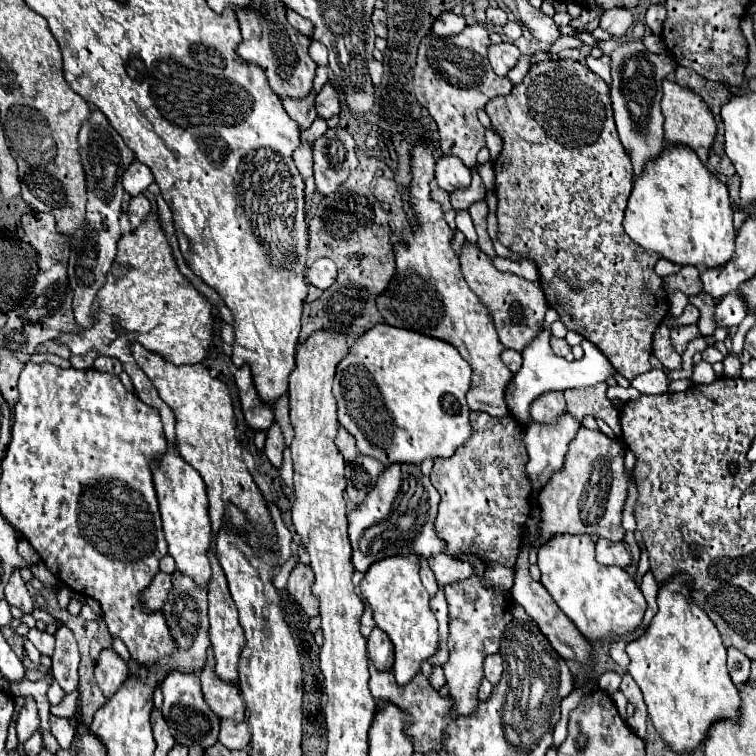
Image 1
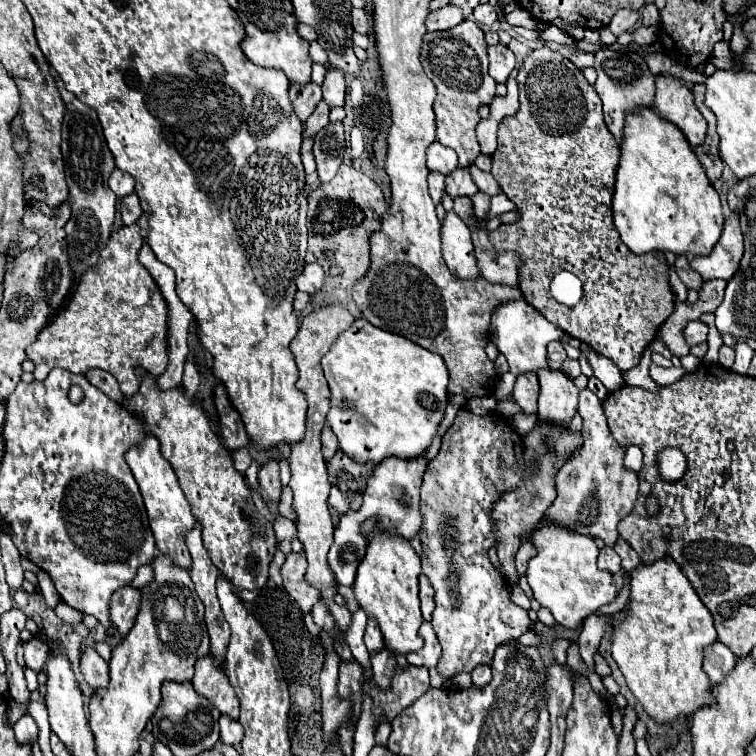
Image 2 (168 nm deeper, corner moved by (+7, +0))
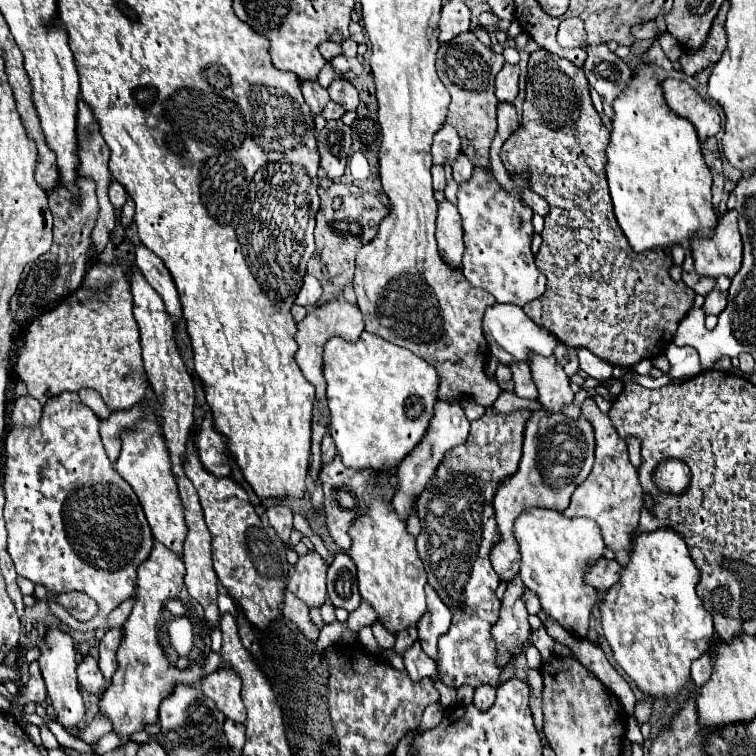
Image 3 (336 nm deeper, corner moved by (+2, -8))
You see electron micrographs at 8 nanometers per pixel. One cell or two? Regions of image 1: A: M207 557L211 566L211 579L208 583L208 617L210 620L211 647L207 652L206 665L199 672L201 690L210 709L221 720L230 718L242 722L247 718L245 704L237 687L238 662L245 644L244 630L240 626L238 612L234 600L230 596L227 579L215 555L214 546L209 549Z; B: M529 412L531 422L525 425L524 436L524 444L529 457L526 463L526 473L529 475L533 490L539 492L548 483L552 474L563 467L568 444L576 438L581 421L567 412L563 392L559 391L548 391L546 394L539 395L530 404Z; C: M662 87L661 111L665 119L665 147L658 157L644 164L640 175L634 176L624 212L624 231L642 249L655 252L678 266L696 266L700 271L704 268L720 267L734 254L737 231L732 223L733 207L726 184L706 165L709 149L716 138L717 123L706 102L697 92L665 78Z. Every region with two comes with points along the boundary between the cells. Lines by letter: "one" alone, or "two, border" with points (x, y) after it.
A: two, border (210, 648), (214, 655), (214, 672), (227, 682), (236, 684)
B: two, border (566, 412), (562, 413), (553, 422), (531, 422)
C: two, border (665, 144), (685, 144), (705, 165)

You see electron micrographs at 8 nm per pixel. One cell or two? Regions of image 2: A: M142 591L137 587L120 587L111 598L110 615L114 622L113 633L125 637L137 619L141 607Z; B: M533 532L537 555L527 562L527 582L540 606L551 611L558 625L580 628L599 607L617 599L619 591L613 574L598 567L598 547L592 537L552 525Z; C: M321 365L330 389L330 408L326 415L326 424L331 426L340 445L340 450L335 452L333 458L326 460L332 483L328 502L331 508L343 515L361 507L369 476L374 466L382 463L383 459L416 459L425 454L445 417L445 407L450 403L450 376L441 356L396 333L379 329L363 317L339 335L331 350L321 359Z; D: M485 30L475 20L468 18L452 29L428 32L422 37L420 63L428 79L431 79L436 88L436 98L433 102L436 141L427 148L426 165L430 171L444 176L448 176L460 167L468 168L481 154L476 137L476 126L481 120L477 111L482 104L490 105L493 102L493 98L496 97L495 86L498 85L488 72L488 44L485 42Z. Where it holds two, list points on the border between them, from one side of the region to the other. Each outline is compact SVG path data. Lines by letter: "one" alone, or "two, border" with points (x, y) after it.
A: one
B: one
C: two, border (340, 450), (357, 462), (370, 462), (374, 465)
D: two, border (436, 139), (454, 151), (457, 156), (458, 167)

